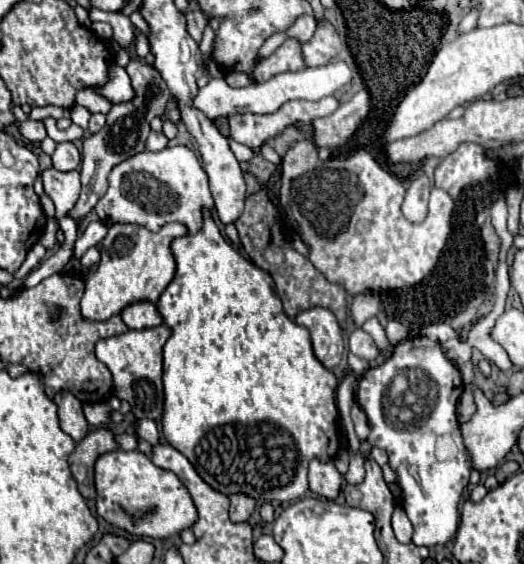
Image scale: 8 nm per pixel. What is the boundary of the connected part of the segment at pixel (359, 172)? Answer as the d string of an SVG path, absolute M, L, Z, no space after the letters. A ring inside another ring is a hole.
M300 139L288 147L282 157L282 187L280 187L280 207L288 221L296 221L296 231L310 245L310 261L328 281L340 283L350 295L364 291L382 293L394 287L410 287L420 283L438 263L440 253L452 233L452 209L454 201L442 189L432 191L430 209L422 223L410 223L400 211L400 195L404 195L402 181L384 171L378 161L366 151L356 149L348 157L330 157L322 161L318 149L310 139ZM350 199L356 199L356 205L350 211ZM330 225L344 225L344 229L332 235Z

